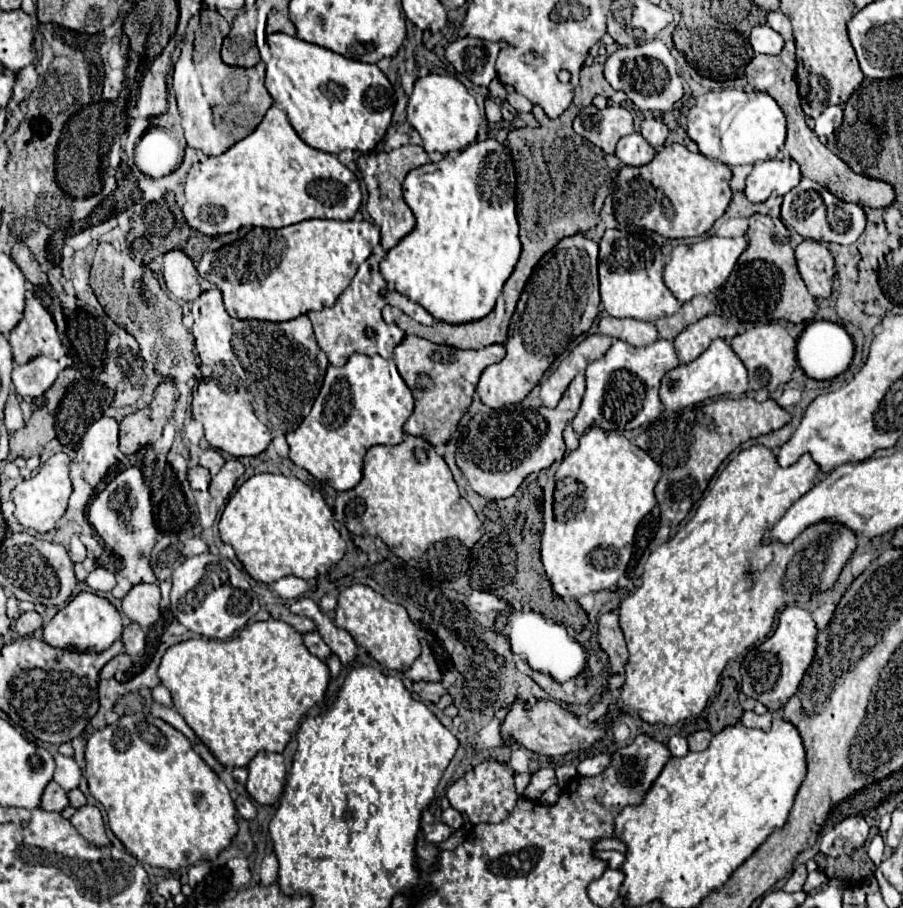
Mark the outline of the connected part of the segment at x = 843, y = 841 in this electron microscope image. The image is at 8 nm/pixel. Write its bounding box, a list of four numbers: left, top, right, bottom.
[820,817,868,857]

